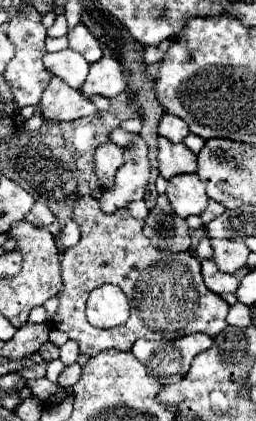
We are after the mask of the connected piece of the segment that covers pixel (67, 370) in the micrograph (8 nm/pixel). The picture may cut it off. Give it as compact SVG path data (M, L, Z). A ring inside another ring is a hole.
M74 363L70 367L64 367L64 371L58 375L58 385L72 387L80 379L80 373L82 373L82 369L80 369L78 363Z

